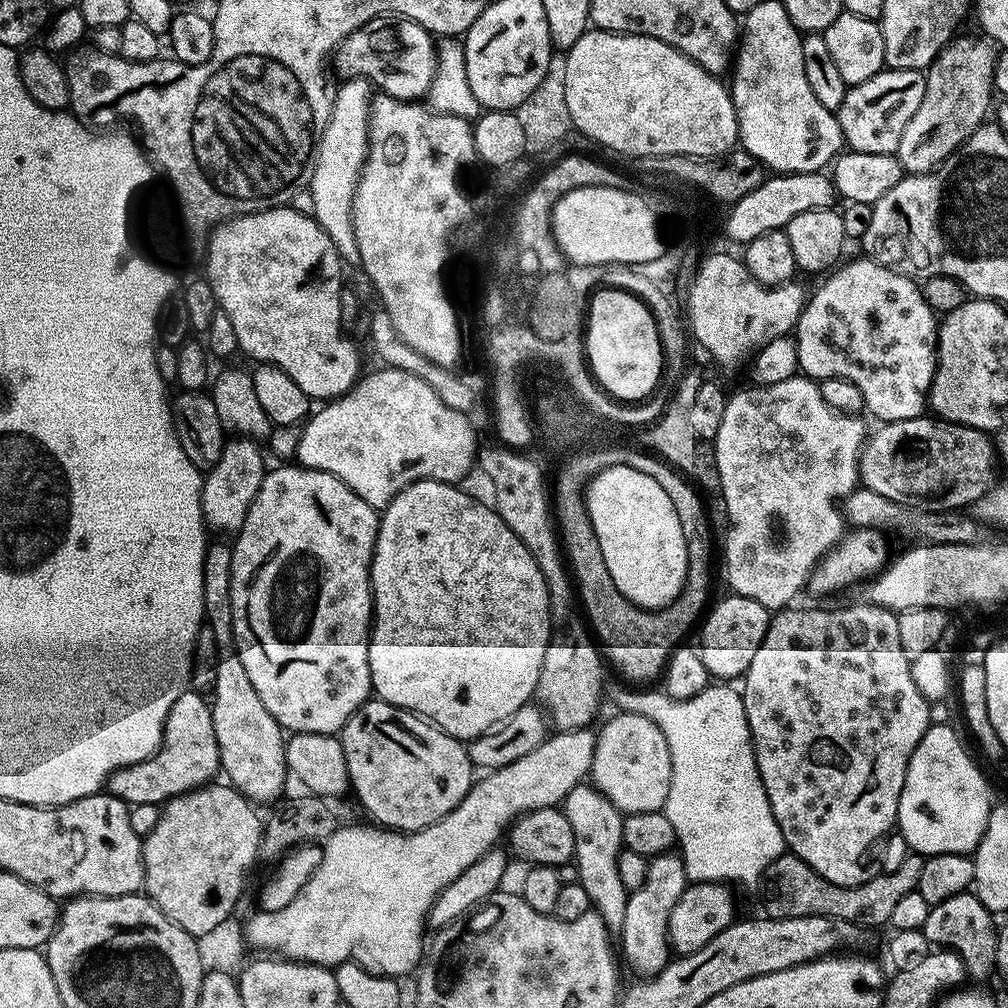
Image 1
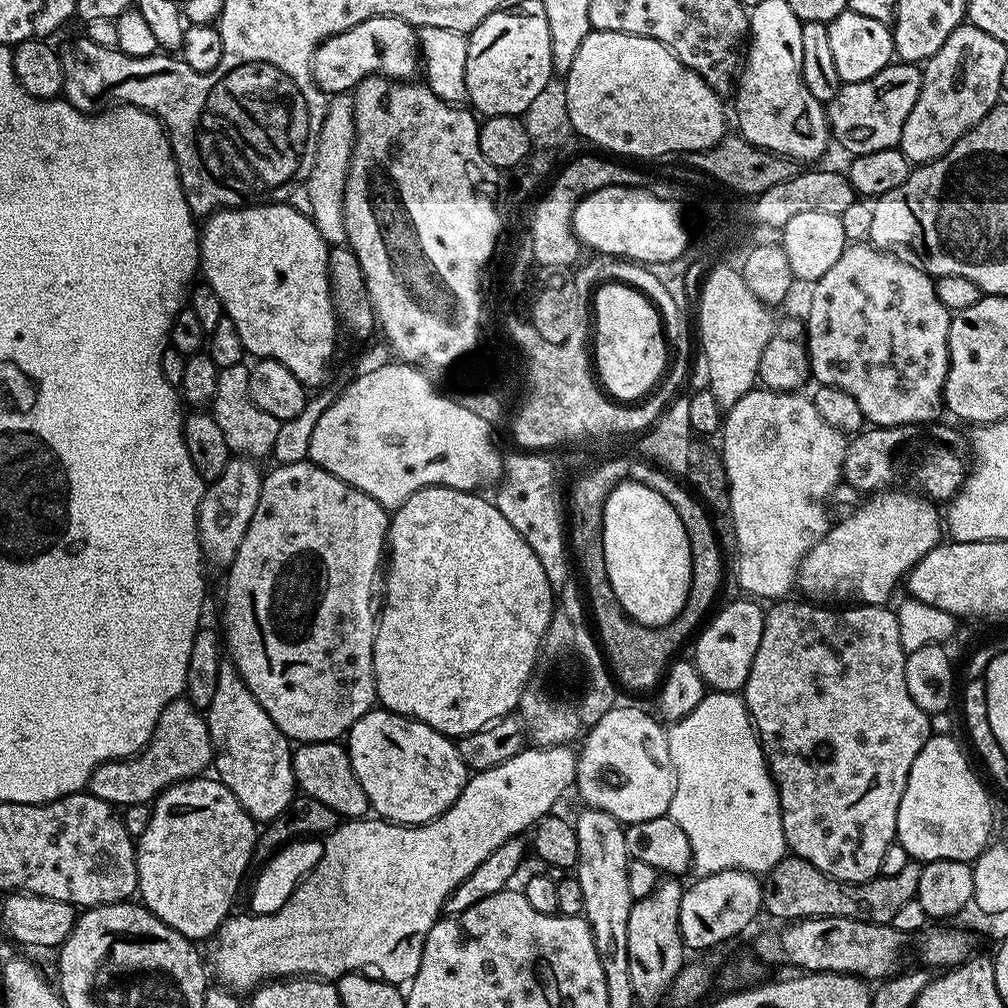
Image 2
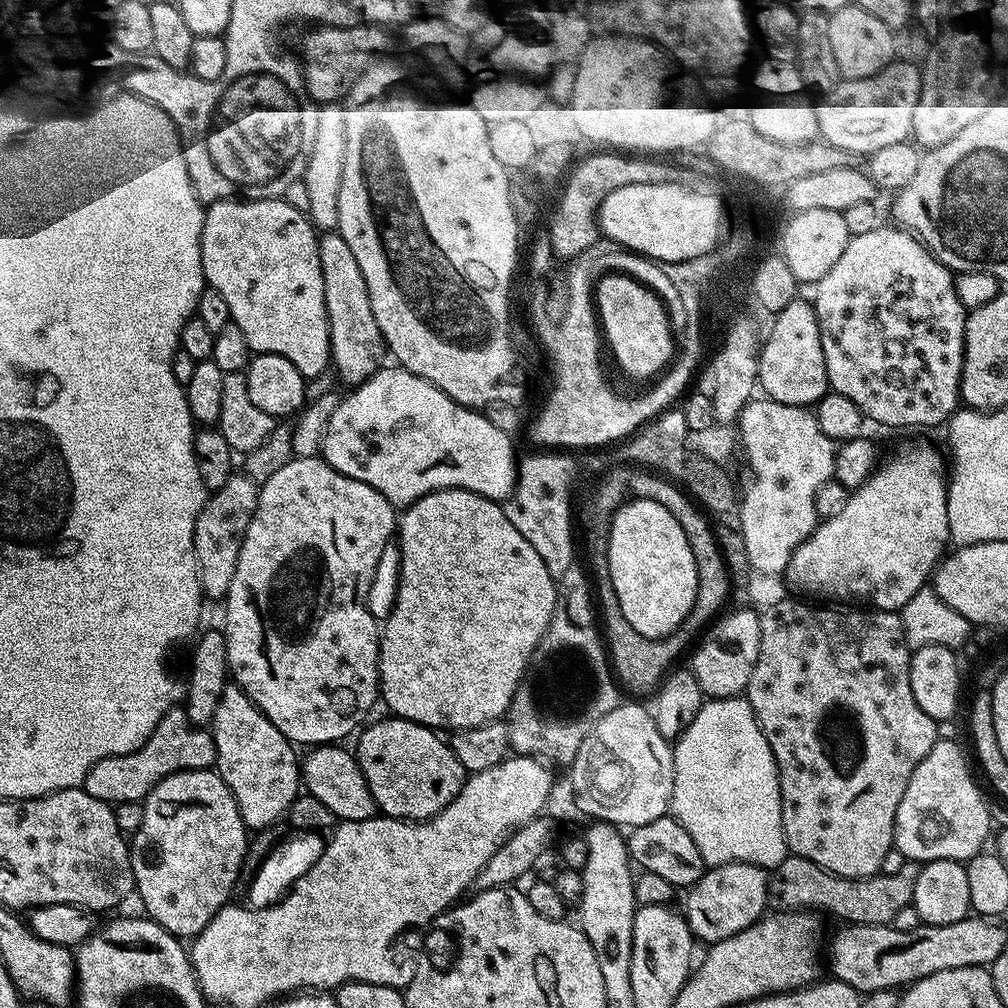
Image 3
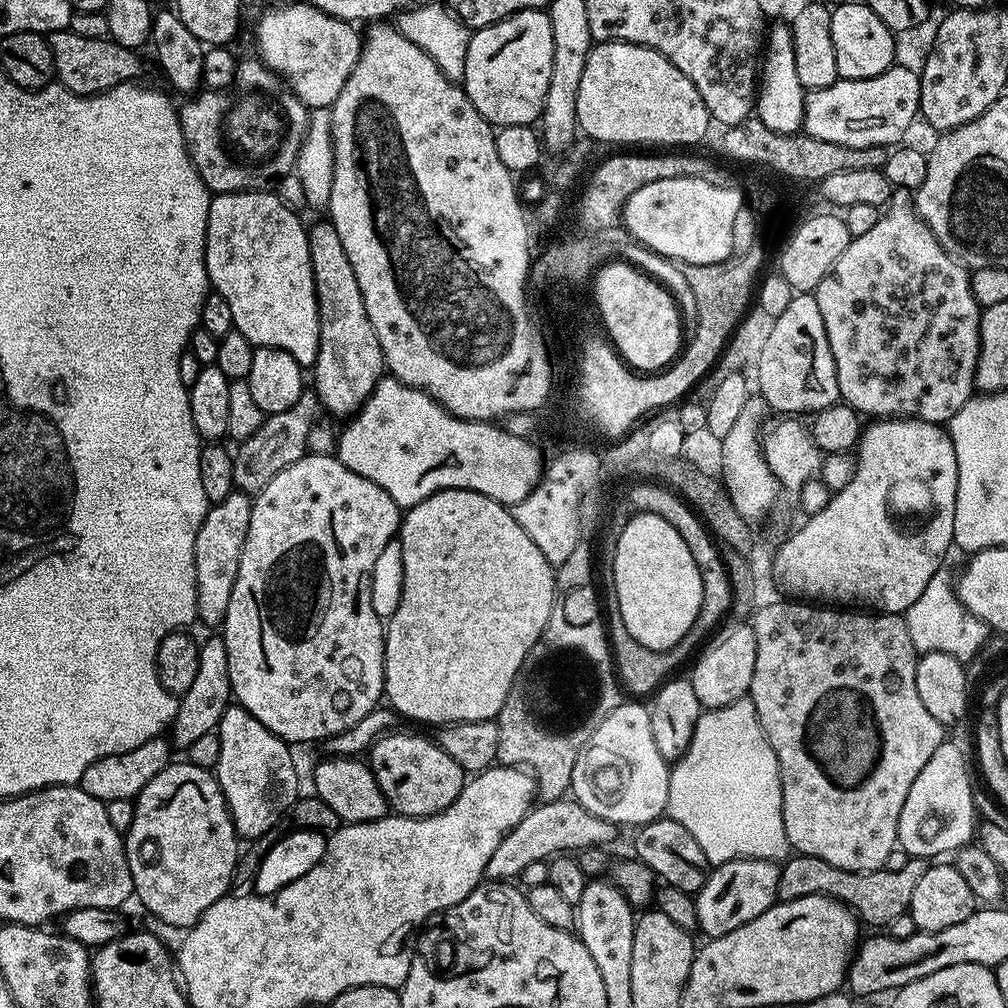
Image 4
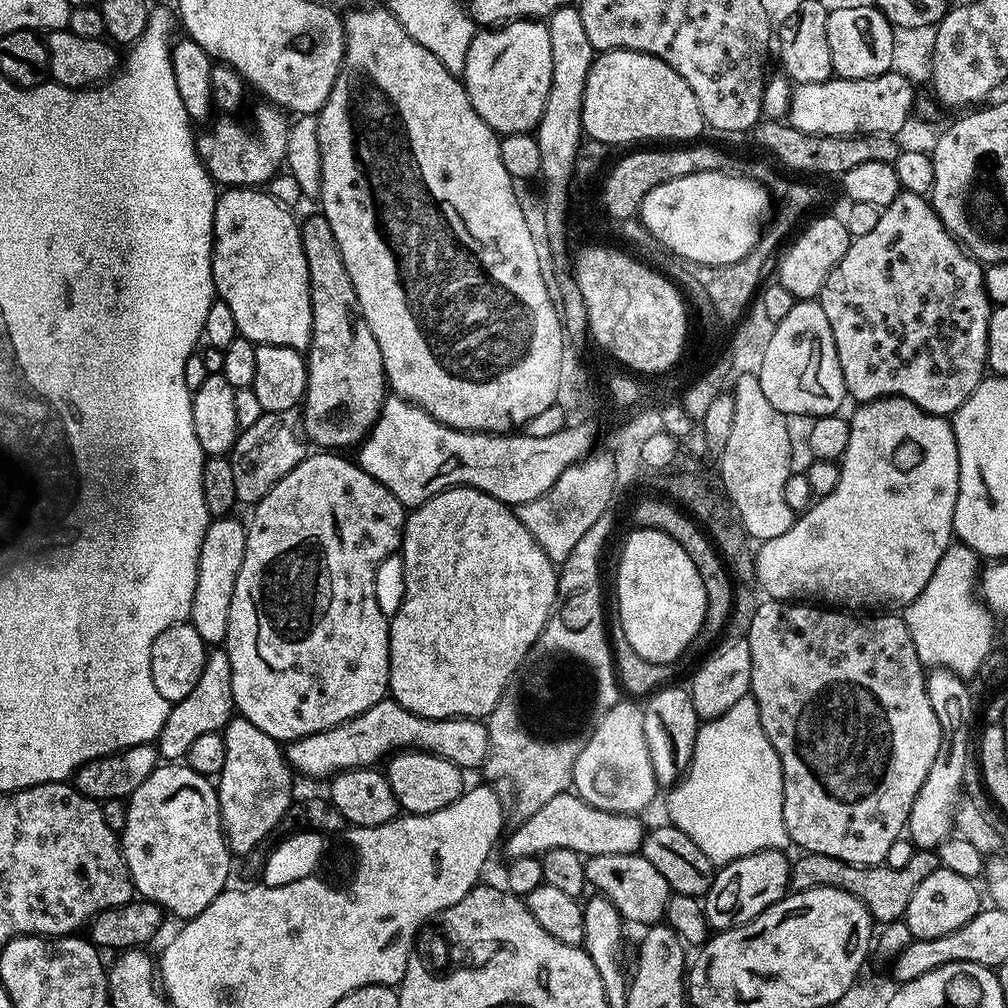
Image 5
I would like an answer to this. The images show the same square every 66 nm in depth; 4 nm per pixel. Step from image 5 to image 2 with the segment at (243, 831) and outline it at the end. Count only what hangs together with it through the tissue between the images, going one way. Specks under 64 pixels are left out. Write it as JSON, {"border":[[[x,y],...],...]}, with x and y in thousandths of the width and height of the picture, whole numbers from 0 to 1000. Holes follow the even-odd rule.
{"border":[[[229,654],[218,656],[216,685],[212,685],[212,693],[204,703],[204,713],[215,771],[233,788],[251,813],[263,817],[275,811],[294,789],[290,756],[292,744],[286,731],[260,704]]]}

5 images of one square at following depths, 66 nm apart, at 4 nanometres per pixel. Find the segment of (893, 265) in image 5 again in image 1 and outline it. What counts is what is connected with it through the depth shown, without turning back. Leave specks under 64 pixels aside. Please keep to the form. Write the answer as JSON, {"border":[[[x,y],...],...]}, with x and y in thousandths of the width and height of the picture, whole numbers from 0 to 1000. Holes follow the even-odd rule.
{"border":[[[852,256],[845,258],[842,262],[834,261],[828,268],[822,269],[816,275],[817,278],[810,286],[810,291],[801,295],[796,312],[792,315],[788,326],[788,336],[790,338],[790,350],[794,360],[793,368],[801,373],[803,377],[811,379],[819,375],[839,375],[855,387],[857,404],[863,410],[870,413],[870,418],[878,419],[891,416],[905,416],[918,412],[921,401],[921,388],[927,379],[929,370],[929,331],[931,328],[931,312],[919,300],[914,283],[906,275],[896,274],[894,270],[889,270],[886,266],[880,266],[867,256]]]}

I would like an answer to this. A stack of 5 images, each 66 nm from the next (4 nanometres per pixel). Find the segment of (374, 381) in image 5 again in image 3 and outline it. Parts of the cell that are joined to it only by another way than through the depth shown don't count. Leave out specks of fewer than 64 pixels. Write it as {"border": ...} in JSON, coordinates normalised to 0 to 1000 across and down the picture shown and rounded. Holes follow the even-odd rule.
{"border":[[[325,228],[320,231],[315,237],[315,260],[319,260],[319,280],[321,281],[321,291],[323,292],[323,312],[325,313],[325,326],[327,327],[327,347],[329,352],[327,354],[328,364],[332,365],[334,374],[338,378],[341,377],[345,383],[352,383],[358,381],[361,377],[368,375],[372,369],[382,360],[383,342],[379,335],[379,327],[375,327],[375,319],[371,315],[371,307],[367,304],[367,292],[363,288],[363,276],[359,276],[359,267],[355,265],[355,256],[351,256],[351,251],[347,249],[347,244],[343,244],[343,236],[339,236],[336,229]]]}

